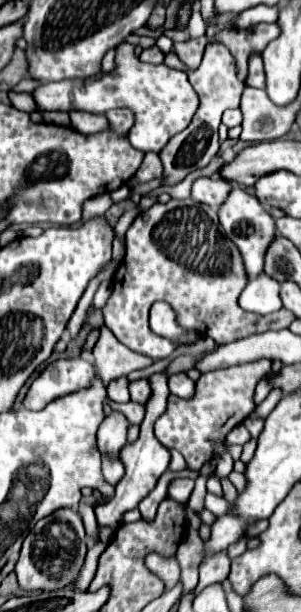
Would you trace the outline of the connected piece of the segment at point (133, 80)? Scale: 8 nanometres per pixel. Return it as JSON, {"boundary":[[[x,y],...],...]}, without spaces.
{"boundary":[[[122,43],[118,47],[116,57],[118,67],[102,75],[100,79],[92,79],[86,83],[42,83],[34,89],[32,97],[38,111],[84,111],[84,113],[106,113],[108,109],[128,107],[136,115],[136,123],[132,127],[132,138],[128,138],[132,147],[148,153],[160,153],[164,145],[180,131],[184,131],[196,109],[198,109],[198,95],[188,83],[188,75],[184,71],[176,71],[164,65],[142,63],[132,55],[130,43]]]}

